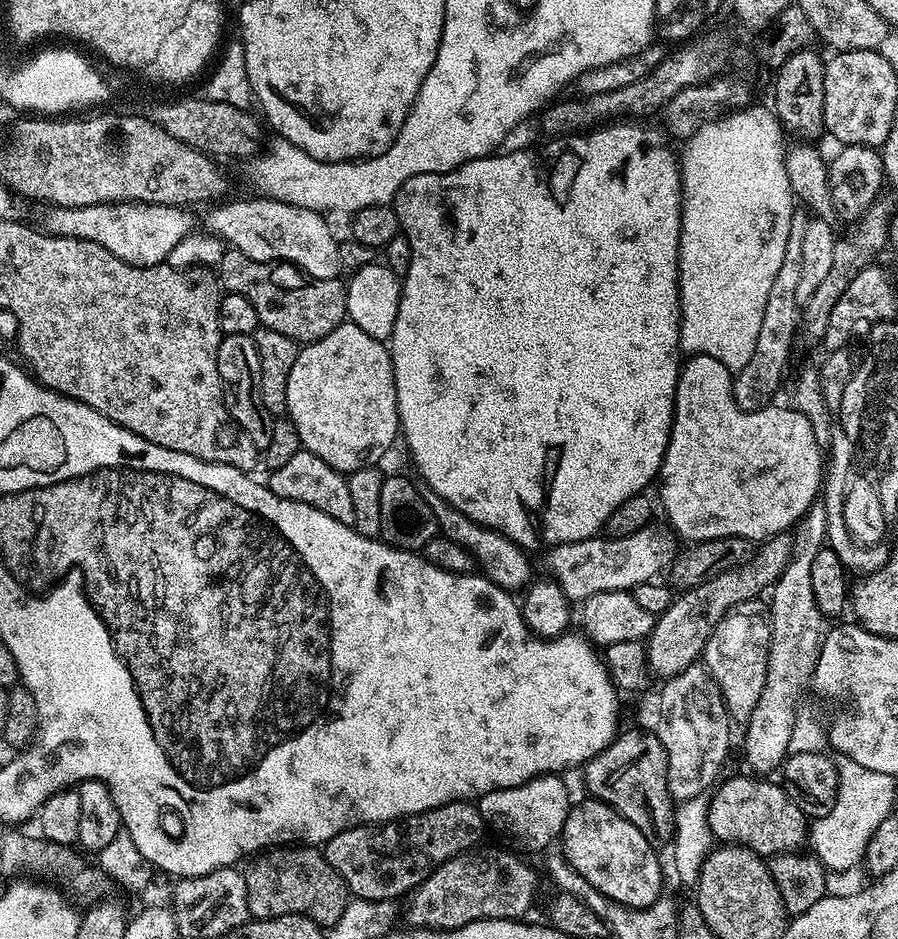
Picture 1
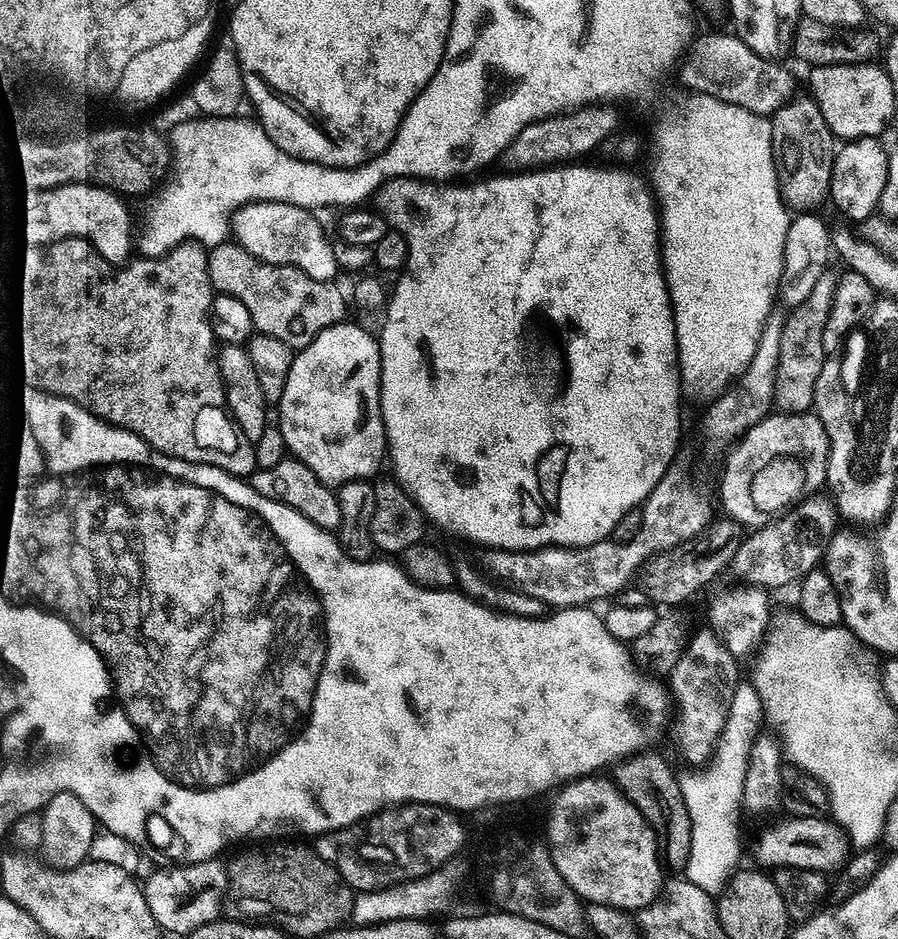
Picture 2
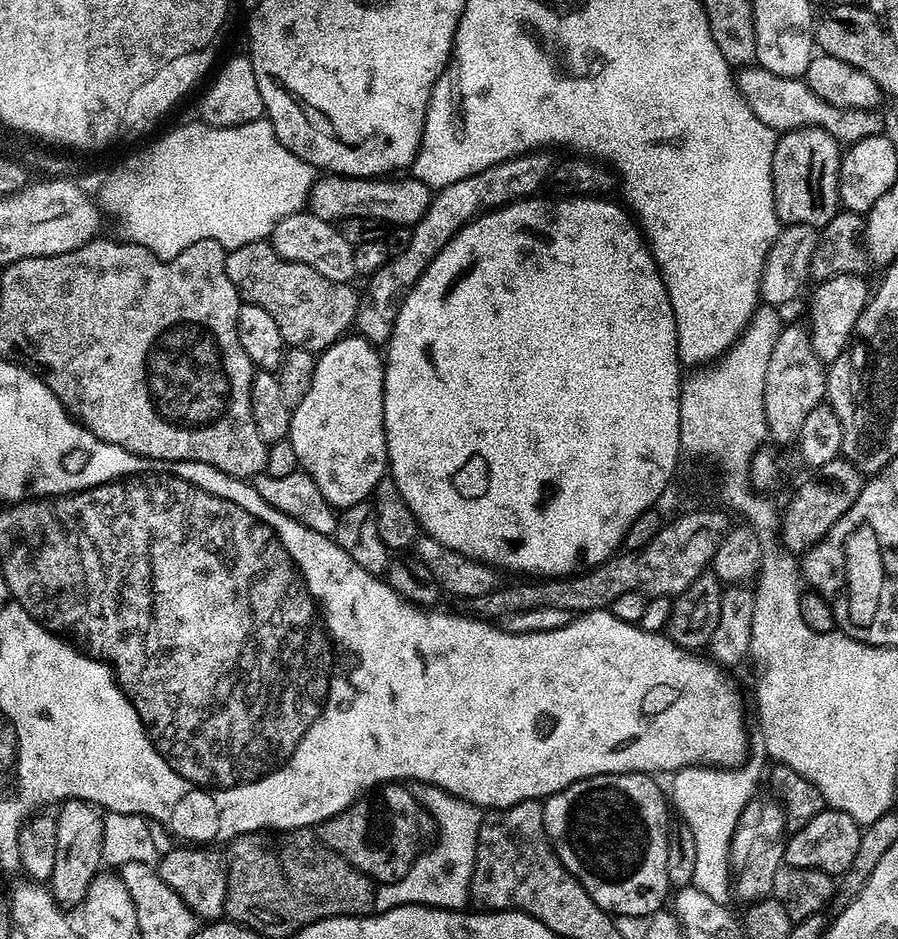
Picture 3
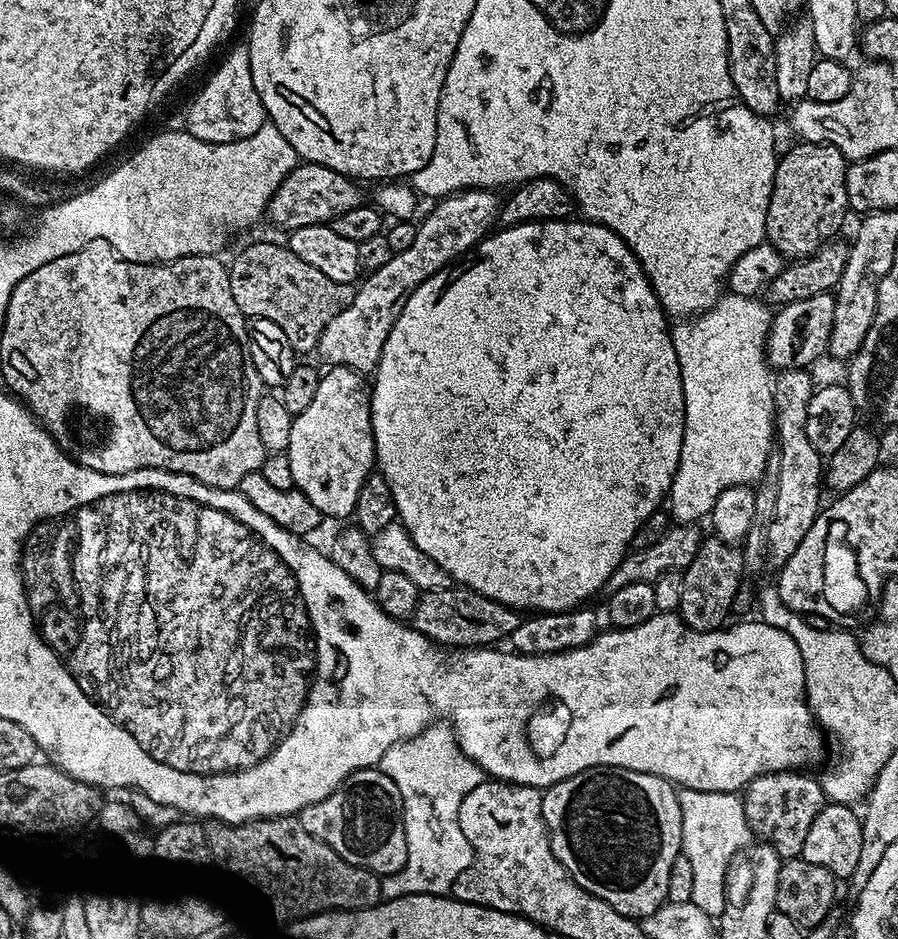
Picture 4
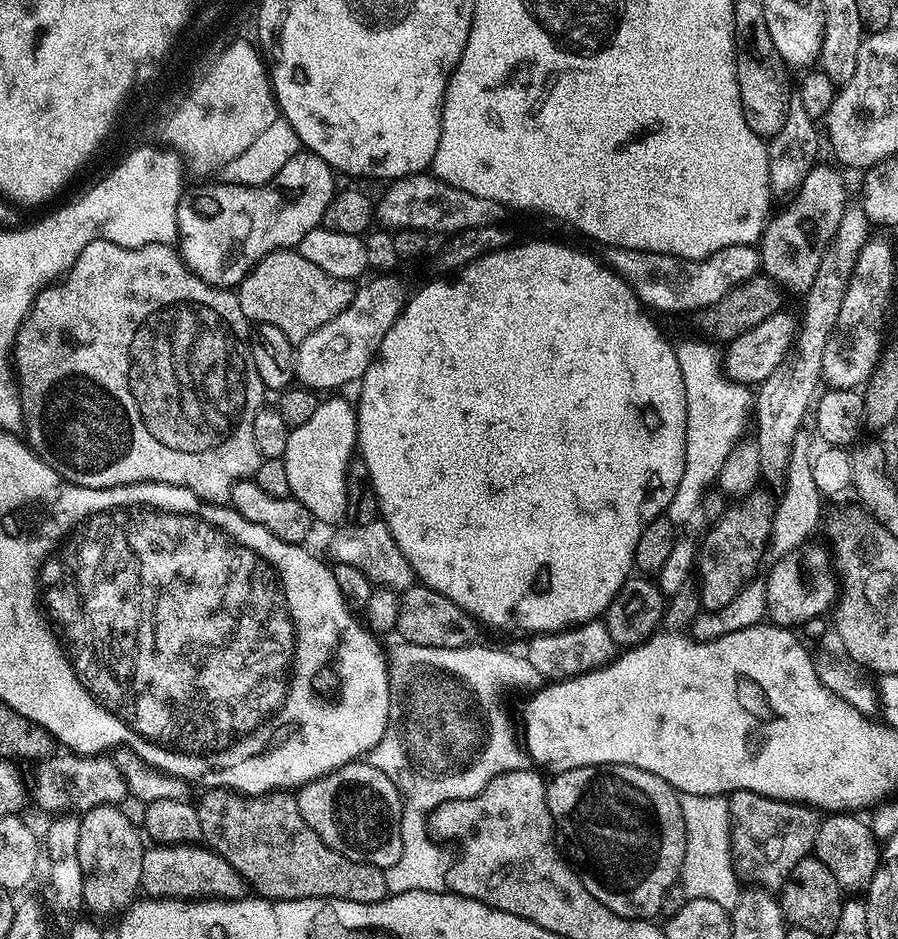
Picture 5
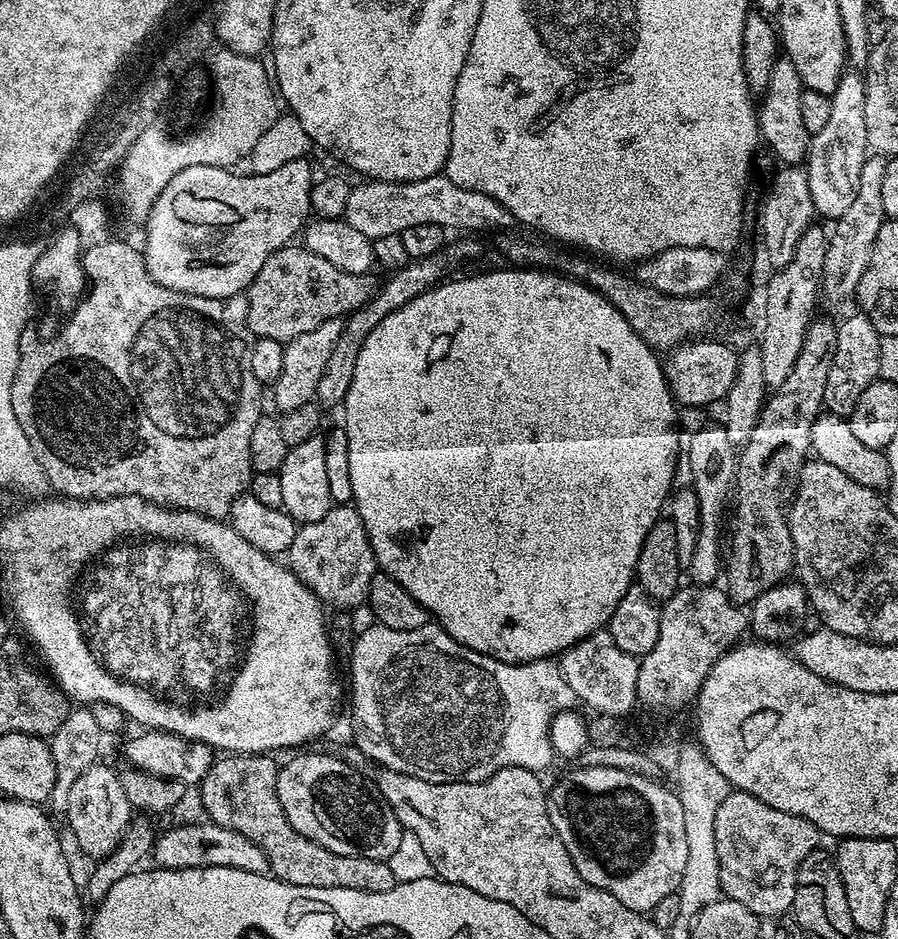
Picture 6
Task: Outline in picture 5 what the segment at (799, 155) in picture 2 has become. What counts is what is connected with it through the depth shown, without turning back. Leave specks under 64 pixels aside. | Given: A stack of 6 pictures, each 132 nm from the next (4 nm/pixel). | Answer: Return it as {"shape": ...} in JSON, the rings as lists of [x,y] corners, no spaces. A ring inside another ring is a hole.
{"shape":[[[820,162],[808,171],[802,186],[787,201],[787,204],[786,208],[782,209],[777,216],[775,213],[764,226],[764,235],[758,241],[760,267],[763,275],[770,277],[785,293],[793,292],[797,298],[800,298],[813,285],[819,263],[822,262],[824,252],[831,246],[842,214],[850,205],[850,199],[848,199],[848,188],[844,185],[843,178],[834,169],[827,168],[823,162]]]}

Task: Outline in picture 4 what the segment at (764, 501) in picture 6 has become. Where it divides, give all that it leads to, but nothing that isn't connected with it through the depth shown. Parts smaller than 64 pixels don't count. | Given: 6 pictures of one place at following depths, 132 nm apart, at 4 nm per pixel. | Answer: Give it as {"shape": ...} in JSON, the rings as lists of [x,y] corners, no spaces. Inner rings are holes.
{"shape":[[[705,539],[694,562],[690,562],[690,566],[684,569],[683,575],[682,600],[678,615],[685,626],[699,632],[712,632],[716,628],[725,627],[729,619],[728,611],[740,592],[740,579],[745,579],[746,576],[743,551],[725,540]]]}

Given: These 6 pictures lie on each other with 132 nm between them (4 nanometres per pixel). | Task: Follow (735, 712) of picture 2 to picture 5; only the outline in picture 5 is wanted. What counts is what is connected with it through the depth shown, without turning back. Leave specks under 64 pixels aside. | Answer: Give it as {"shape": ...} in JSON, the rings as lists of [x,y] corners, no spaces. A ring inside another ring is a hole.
{"shape":[[[683,794],[680,796],[680,805],[682,818],[686,822],[686,854],[684,865],[680,867],[679,887],[690,898],[706,898],[733,910],[741,900],[742,884],[737,880],[732,865],[727,799],[724,796]]]}

